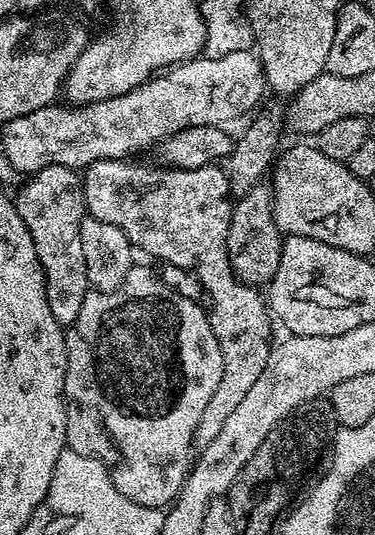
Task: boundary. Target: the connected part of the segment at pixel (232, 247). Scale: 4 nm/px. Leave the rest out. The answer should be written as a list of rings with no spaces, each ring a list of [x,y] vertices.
[[[265,184],[252,187],[242,197],[233,202],[228,223],[228,239],[226,250],[232,271],[238,281],[255,287],[269,286],[276,275],[276,267],[280,267],[280,251],[284,234],[274,222],[274,198]]]

